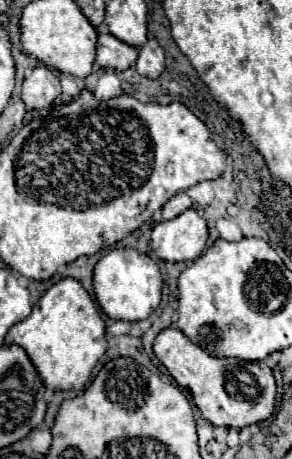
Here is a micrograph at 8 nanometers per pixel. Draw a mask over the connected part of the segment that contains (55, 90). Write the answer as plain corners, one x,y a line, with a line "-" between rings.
37,65
29,77
23,81
23,103
29,111
49,109
61,97
61,85
57,75
45,67

